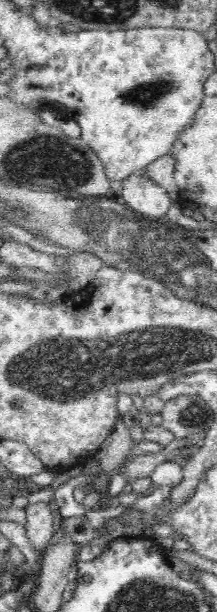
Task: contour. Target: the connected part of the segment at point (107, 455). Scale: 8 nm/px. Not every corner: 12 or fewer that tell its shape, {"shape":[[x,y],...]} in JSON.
{"shape":[[118,412],[110,435],[96,453],[104,491],[118,465],[134,455],[158,453],[163,445],[134,441]]}

